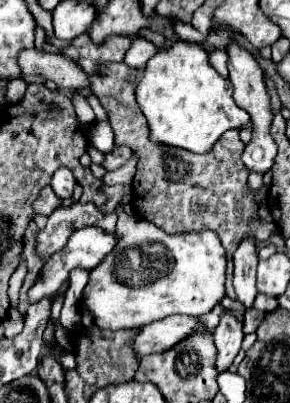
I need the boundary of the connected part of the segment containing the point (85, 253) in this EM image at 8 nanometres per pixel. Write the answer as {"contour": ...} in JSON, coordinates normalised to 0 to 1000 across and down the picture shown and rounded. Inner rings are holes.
{"contour":[[[290,563],[290,568],[269,568],[241,583],[234,603],[221,608],[221,618],[207,618],[193,633],[179,633],[152,663],[138,667],[117,707],[97,717],[97,752],[117,757],[124,747],[145,747],[152,737],[193,737],[193,727],[207,722],[207,712],[234,697],[241,687],[241,672],[248,667],[324,667],[379,623],[386,613],[400,608],[400,583],[393,578],[366,578],[352,568],[331,568],[331,563]]]}

